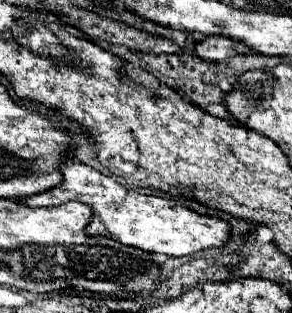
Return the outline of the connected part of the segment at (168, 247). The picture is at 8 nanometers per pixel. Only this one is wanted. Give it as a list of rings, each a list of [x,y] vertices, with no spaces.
[[[66,159],[62,163],[62,175],[64,175],[62,185],[20,201],[28,207],[52,207],[66,201],[86,203],[94,209],[94,219],[88,225],[90,235],[106,235],[106,237],[110,235],[112,239],[124,245],[132,245],[150,253],[164,253],[170,257],[194,255],[206,249],[224,247],[230,241],[232,227],[228,221],[212,215],[202,215],[194,209],[188,209],[176,199],[144,195],[144,193],[126,189],[124,185],[114,181],[114,177],[102,175],[96,169],[76,159]]]

